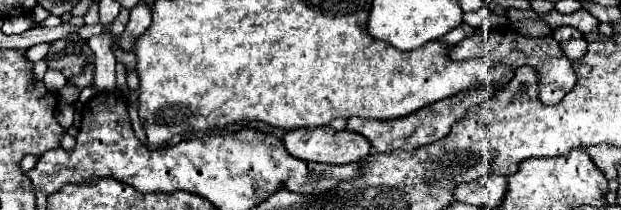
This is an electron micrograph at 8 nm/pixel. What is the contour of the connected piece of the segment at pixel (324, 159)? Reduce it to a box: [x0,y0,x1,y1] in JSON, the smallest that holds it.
[284,126,370,164]

